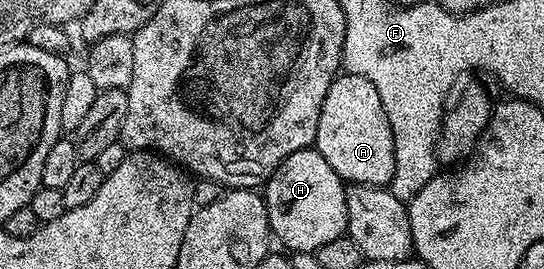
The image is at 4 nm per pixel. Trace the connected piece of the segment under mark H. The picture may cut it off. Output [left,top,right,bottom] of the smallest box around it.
[261,146,347,253]

